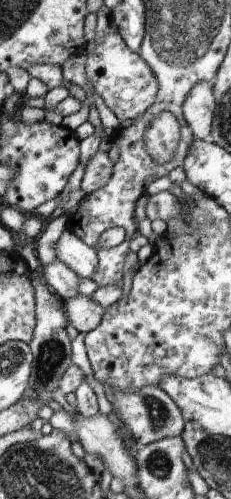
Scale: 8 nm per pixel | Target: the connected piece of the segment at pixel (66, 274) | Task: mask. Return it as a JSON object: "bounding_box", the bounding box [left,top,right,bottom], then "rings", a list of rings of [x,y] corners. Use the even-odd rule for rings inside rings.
{"bounding_box":[41,257,78,303],"rings":[[[60,257],[54,259],[54,263],[41,265],[41,275],[44,281],[54,291],[64,303],[78,293],[78,275],[72,271]]]}

